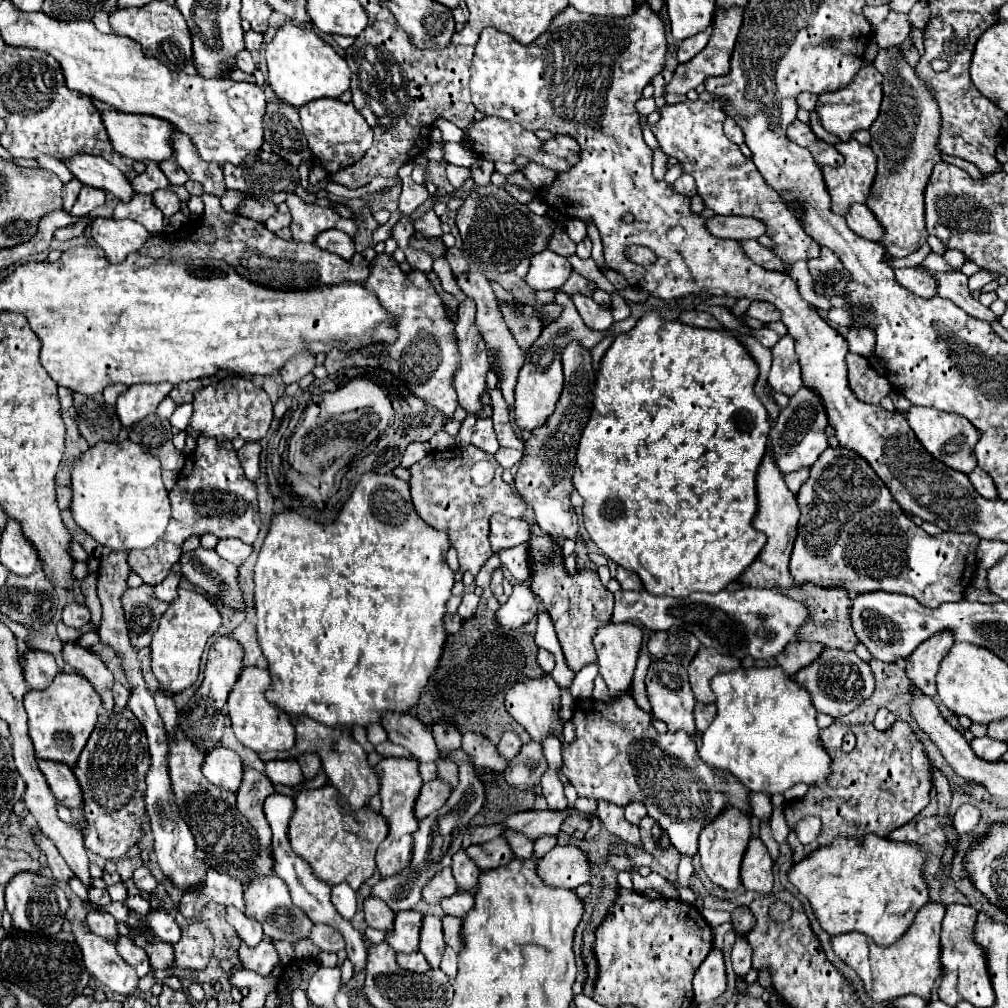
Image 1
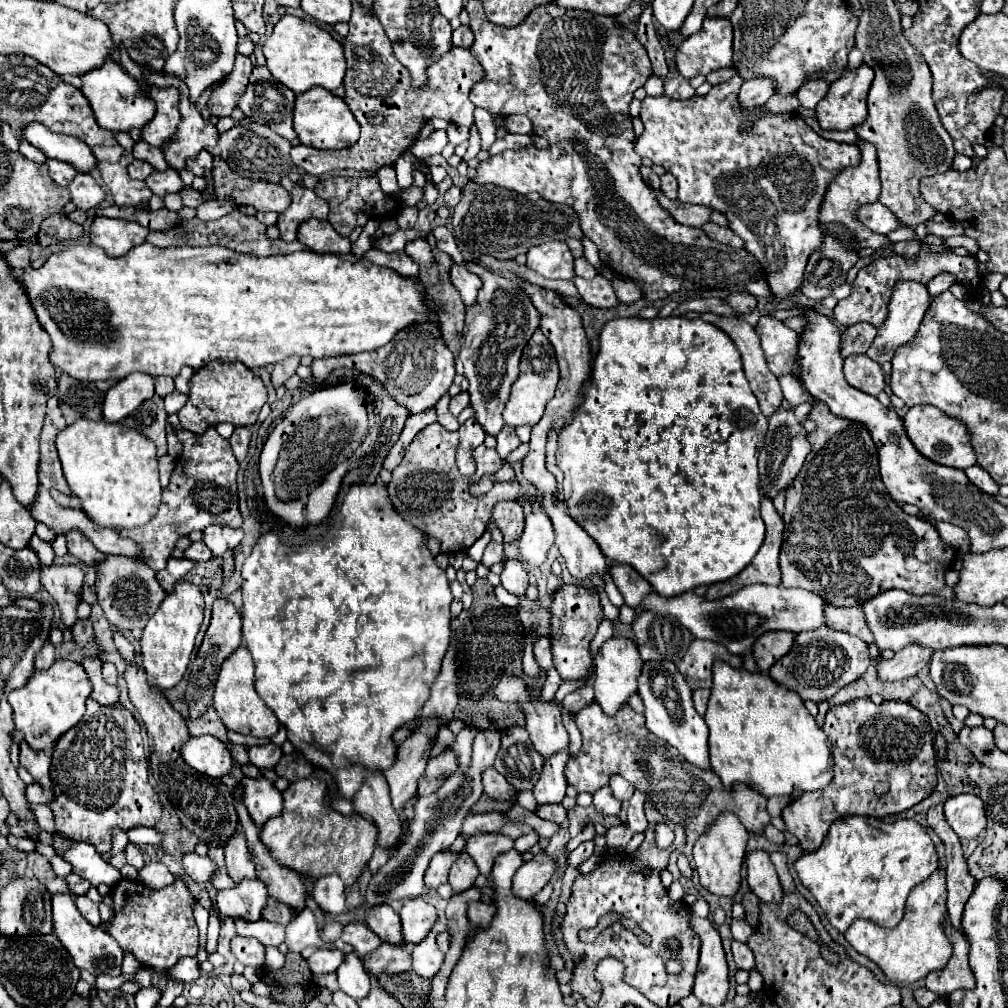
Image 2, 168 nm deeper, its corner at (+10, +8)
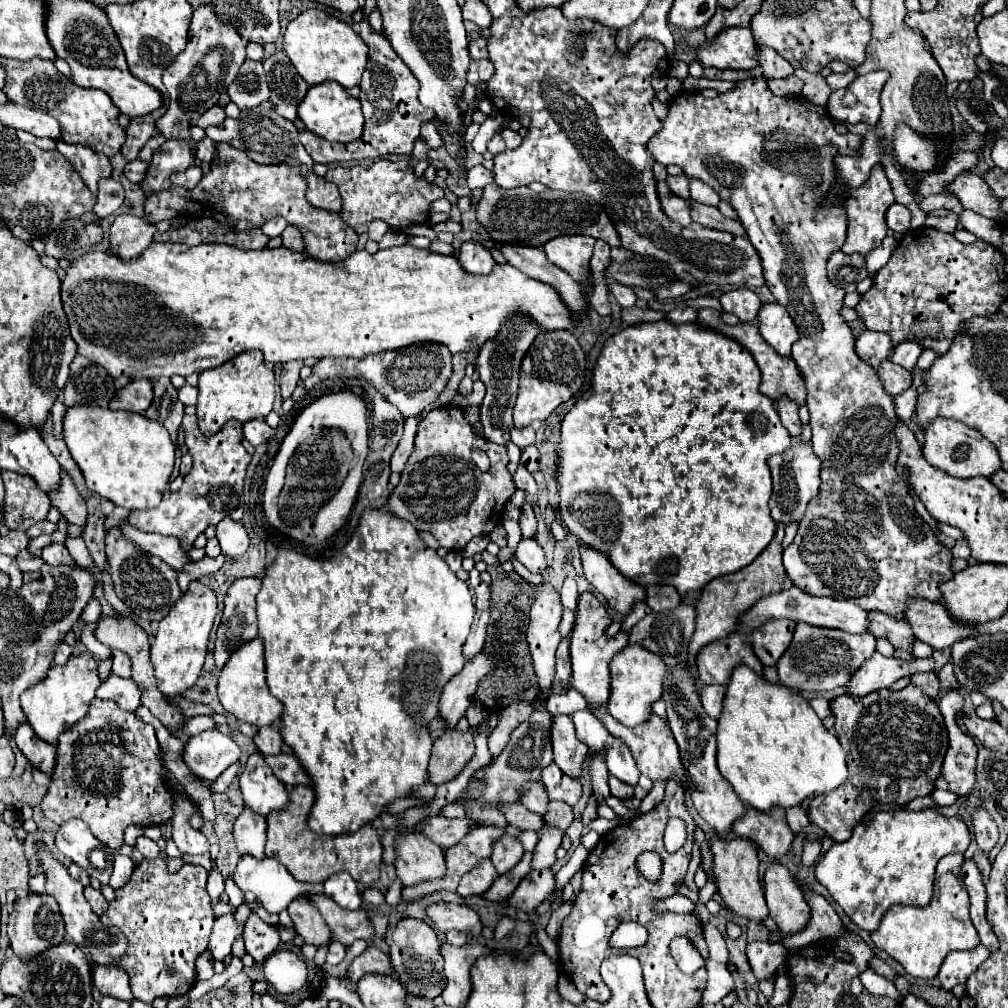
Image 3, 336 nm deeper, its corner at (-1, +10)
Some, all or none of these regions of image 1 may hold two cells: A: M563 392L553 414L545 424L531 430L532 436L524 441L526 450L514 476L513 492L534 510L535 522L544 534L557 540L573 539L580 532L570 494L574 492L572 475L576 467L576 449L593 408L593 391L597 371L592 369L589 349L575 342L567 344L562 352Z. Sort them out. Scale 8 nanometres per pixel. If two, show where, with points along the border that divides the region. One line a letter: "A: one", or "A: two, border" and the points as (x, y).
A: one

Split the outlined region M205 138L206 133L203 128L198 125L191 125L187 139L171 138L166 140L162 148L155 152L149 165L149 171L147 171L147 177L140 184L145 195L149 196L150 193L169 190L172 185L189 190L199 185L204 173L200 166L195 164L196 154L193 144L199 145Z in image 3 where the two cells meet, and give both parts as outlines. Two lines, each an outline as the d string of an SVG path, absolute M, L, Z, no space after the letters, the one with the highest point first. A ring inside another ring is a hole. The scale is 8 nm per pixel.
M191 125L187 139L171 138L166 140L162 148L159 148L159 151L155 152L149 165L149 171L147 171L147 177L140 184L145 195L149 196L150 193L169 190L172 186L170 174L172 172L185 171L195 163L196 154L193 144L199 145L205 138L206 133L203 128L200 128L198 125Z
M194 163L185 171L172 172L170 174L170 182L172 185L192 190L194 186L199 185L203 176L204 173L200 166Z

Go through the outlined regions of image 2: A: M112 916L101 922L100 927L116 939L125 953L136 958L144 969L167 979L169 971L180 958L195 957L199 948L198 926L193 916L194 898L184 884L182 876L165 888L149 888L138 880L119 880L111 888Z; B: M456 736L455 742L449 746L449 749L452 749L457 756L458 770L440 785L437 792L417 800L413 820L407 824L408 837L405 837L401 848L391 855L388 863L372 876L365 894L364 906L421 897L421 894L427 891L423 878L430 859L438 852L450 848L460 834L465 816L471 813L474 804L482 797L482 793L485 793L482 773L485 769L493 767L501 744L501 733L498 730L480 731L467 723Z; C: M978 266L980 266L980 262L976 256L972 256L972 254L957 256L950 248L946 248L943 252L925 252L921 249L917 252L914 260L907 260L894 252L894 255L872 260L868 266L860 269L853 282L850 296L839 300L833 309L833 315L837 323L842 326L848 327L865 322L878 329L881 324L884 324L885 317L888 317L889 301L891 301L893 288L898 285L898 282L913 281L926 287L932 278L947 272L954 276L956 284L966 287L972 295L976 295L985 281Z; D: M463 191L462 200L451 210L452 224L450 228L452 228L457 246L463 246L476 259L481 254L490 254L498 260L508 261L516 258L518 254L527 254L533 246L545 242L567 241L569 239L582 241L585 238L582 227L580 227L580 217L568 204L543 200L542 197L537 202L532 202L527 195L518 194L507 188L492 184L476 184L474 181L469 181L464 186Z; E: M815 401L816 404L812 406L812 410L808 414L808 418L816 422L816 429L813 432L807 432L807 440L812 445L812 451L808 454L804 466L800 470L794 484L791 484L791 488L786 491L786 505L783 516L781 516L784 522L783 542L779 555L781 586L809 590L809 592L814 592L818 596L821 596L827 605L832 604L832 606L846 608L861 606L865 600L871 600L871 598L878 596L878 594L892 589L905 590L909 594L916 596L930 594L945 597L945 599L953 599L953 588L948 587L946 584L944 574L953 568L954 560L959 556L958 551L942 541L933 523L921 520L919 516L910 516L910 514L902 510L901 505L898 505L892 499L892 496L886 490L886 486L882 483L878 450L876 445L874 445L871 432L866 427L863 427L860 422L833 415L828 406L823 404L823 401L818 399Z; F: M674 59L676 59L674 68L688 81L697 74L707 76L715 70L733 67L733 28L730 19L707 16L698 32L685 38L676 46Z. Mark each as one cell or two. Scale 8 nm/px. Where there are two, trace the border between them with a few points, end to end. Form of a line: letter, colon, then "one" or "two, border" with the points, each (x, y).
A: one
B: two, border (480, 731), (474, 737), (470, 760), (464, 766), (459, 767)
C: one
D: one
E: one
F: one

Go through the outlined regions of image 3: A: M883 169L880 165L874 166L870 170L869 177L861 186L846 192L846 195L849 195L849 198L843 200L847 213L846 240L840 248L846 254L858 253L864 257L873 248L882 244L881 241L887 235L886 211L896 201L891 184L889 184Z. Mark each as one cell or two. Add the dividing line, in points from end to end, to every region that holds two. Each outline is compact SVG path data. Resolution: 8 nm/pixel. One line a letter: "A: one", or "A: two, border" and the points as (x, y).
A: one

